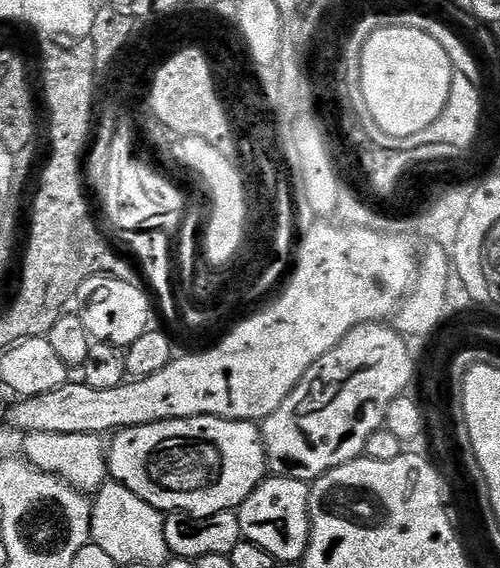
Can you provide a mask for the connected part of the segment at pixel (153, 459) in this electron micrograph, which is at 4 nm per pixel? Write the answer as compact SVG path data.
M185 417L184 419L168 419L167 421L157 421L147 425L137 425L134 429L119 429L113 434L108 445L108 473L113 480L123 484L124 487L134 492L136 496L151 504L162 514L187 513L193 517L207 517L216 515L220 511L234 511L238 506L252 495L252 491L267 476L268 466L266 464L266 448L262 445L262 430L253 421L233 421L223 417Z

